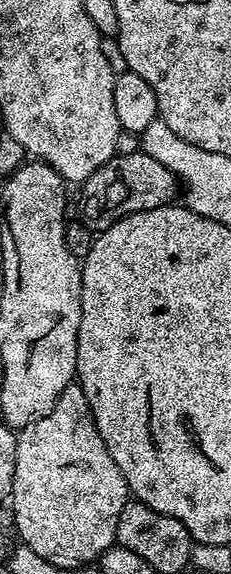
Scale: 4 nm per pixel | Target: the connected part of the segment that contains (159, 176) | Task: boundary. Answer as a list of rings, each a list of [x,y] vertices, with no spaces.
[[[133,149],[123,155],[117,153],[106,165],[102,165],[79,188],[79,218],[94,233],[99,233],[114,225],[122,217],[142,213],[146,209],[169,206],[178,195],[178,180],[162,161],[154,161],[145,151]]]

